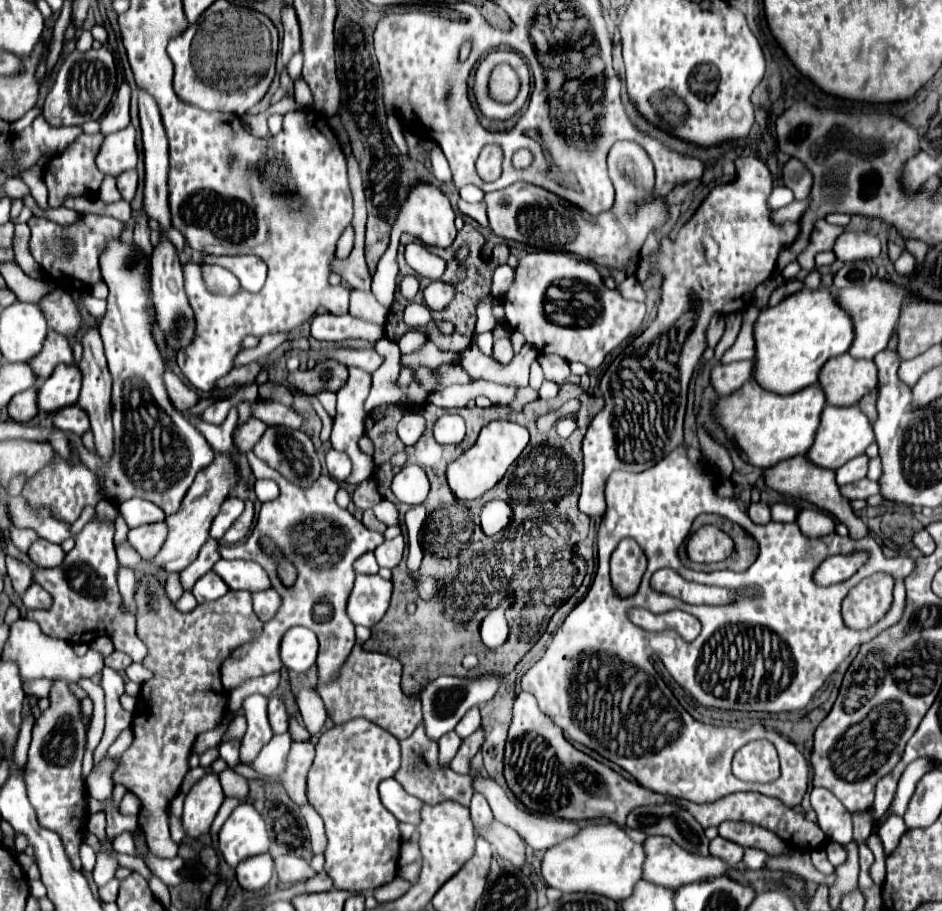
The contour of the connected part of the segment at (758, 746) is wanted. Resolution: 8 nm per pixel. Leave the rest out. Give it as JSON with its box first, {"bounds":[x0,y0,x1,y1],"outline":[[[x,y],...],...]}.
{"bounds":[732,740,780,782],"outline":[[[768,740],[748,742],[732,760],[732,772],[736,778],[752,782],[770,782],[780,776],[776,748]]]}

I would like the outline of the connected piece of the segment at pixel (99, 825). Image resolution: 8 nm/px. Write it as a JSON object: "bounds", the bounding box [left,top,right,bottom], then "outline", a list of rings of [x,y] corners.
{"bounds":[88,812,106,838],"outline":[[[96,812],[88,818],[88,832],[96,834],[98,838],[104,836],[104,826],[106,826],[106,820],[104,820],[104,812]]]}

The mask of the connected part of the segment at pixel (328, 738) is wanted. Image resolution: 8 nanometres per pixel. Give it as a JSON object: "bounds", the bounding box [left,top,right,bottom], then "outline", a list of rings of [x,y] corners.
{"bounds":[306,720,402,894],"outline":[[[352,720],[342,726],[334,726],[326,730],[318,744],[316,744],[316,758],[308,772],[306,782],[306,796],[308,802],[316,808],[322,816],[326,826],[326,874],[332,878],[336,890],[348,890],[354,894],[362,894],[374,890],[382,884],[388,884],[398,872],[398,858],[402,846],[402,834],[398,830],[398,820],[382,806],[378,796],[378,784],[386,778],[392,778],[394,772],[400,768],[400,746],[398,740],[382,730],[380,726],[368,720]]]}

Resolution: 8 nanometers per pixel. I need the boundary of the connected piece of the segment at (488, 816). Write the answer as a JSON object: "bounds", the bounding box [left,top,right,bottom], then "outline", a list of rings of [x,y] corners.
{"bounds":[470,794,492,824],"outline":[[[474,794],[472,804],[470,804],[470,812],[472,812],[474,824],[486,824],[492,820],[492,810],[482,794]]]}

